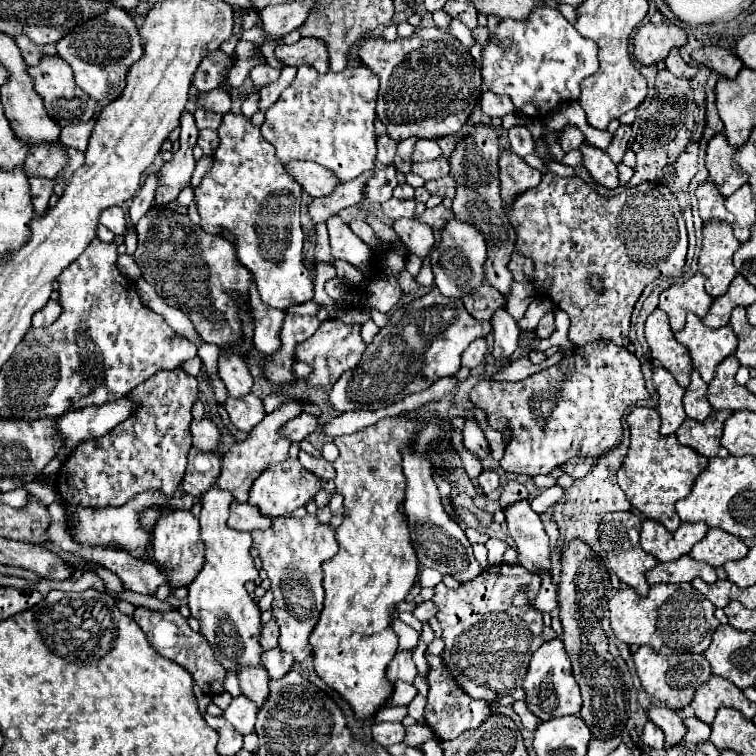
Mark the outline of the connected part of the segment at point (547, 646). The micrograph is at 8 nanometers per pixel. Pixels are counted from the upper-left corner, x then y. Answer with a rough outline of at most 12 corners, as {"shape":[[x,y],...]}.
{"shape":[[559,638],[545,642],[523,678],[539,720],[579,714],[581,694]]}

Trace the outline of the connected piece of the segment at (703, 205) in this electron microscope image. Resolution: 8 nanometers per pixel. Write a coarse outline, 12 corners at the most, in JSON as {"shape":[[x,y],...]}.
{"shape":[[713,182],[697,188],[703,222],[717,218],[727,224],[735,216],[725,208],[725,198]]}

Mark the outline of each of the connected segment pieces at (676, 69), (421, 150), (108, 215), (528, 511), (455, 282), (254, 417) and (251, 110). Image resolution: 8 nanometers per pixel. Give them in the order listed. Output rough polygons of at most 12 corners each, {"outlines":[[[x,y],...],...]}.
{"outlines":[[[673,48],[665,58],[665,68],[683,78],[693,78],[695,70],[683,62]],[[417,140],[411,160],[423,162],[441,156],[435,140]],[[121,206],[107,208],[101,224],[113,234],[127,232],[127,216]],[[531,502],[503,512],[521,566],[549,570],[549,538]],[[451,218],[431,256],[443,296],[485,282],[485,238]],[[255,394],[227,398],[233,426],[251,432],[265,418]],[[249,94],[243,102],[243,116],[251,118],[259,110],[259,94]]]}

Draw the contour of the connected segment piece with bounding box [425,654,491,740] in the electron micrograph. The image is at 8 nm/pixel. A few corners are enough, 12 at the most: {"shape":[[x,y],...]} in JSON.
{"shape":[[429,656],[425,722],[441,740],[477,728],[491,714]]}

